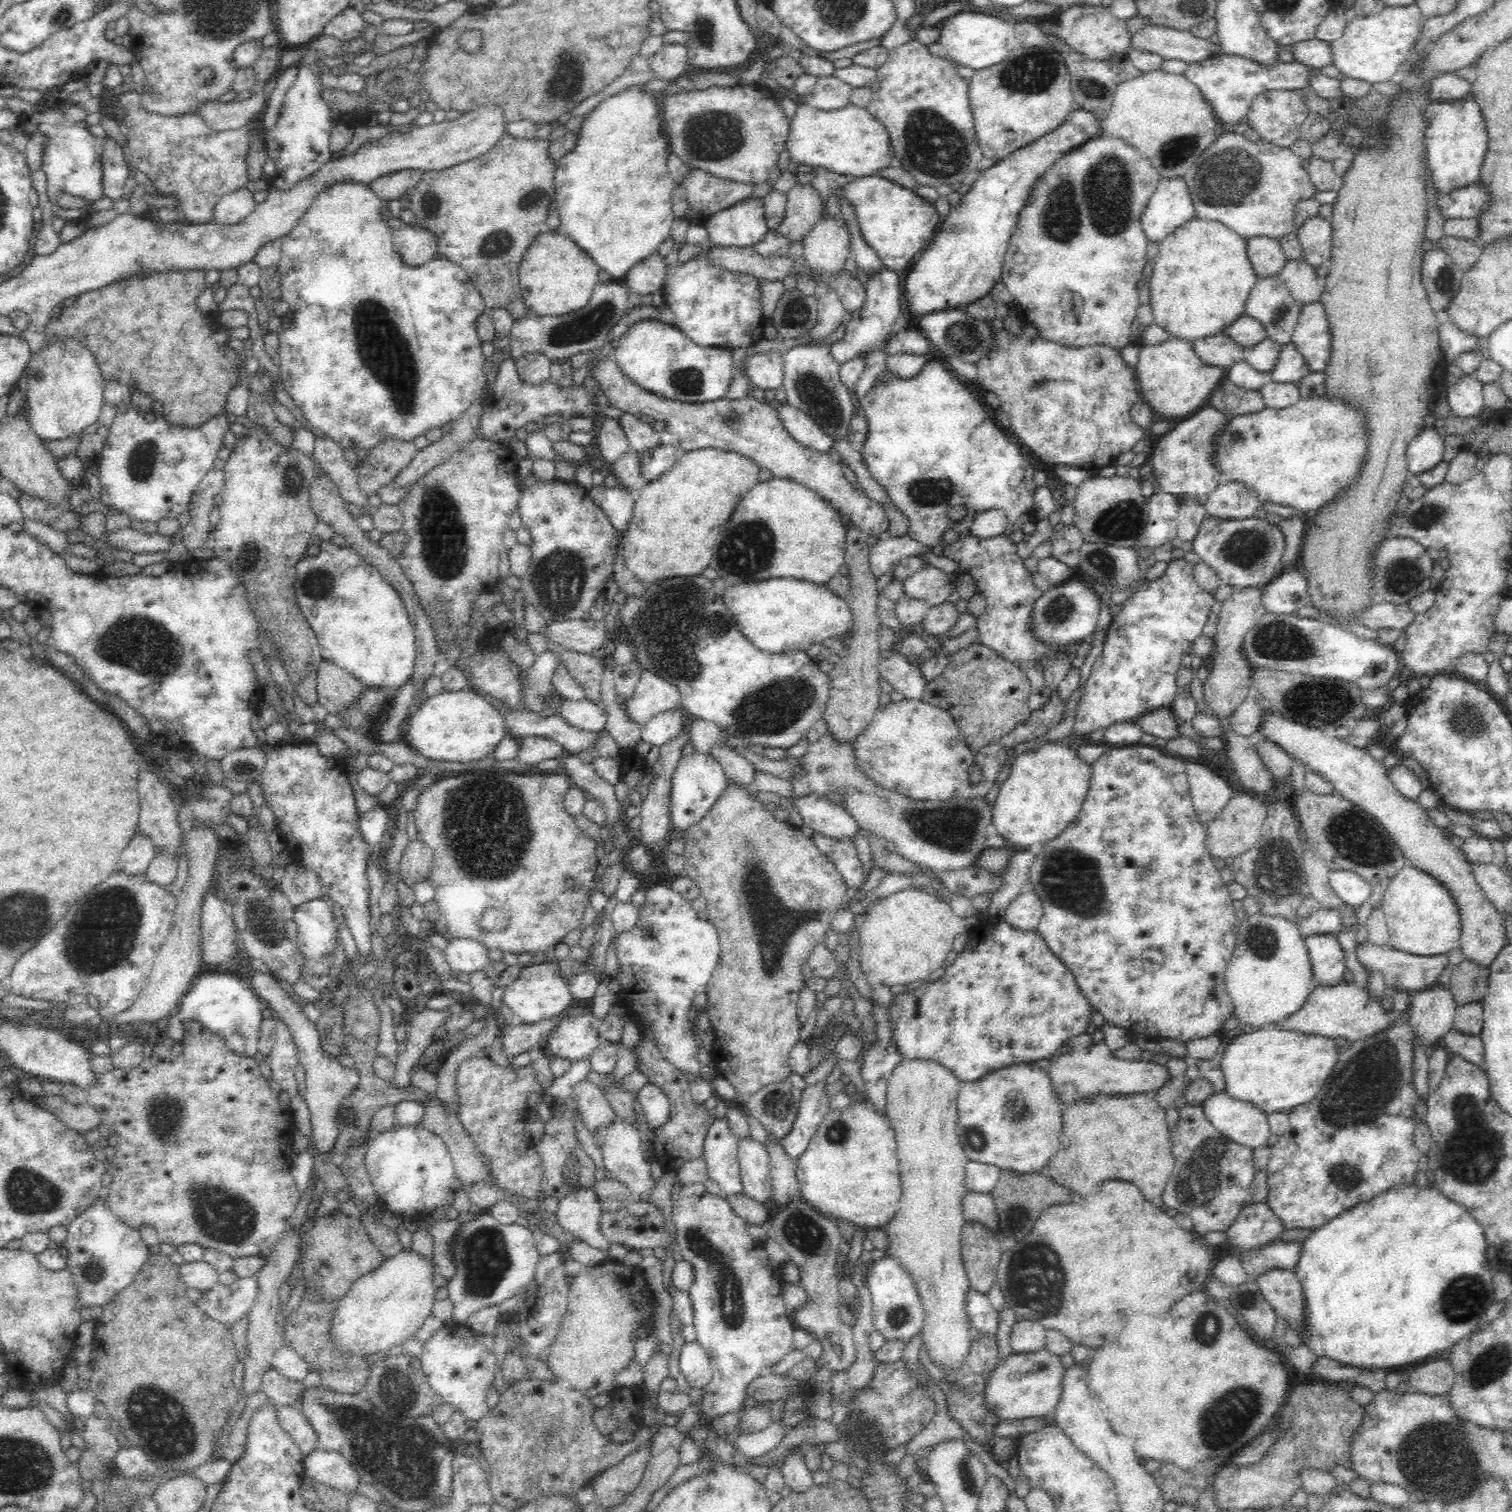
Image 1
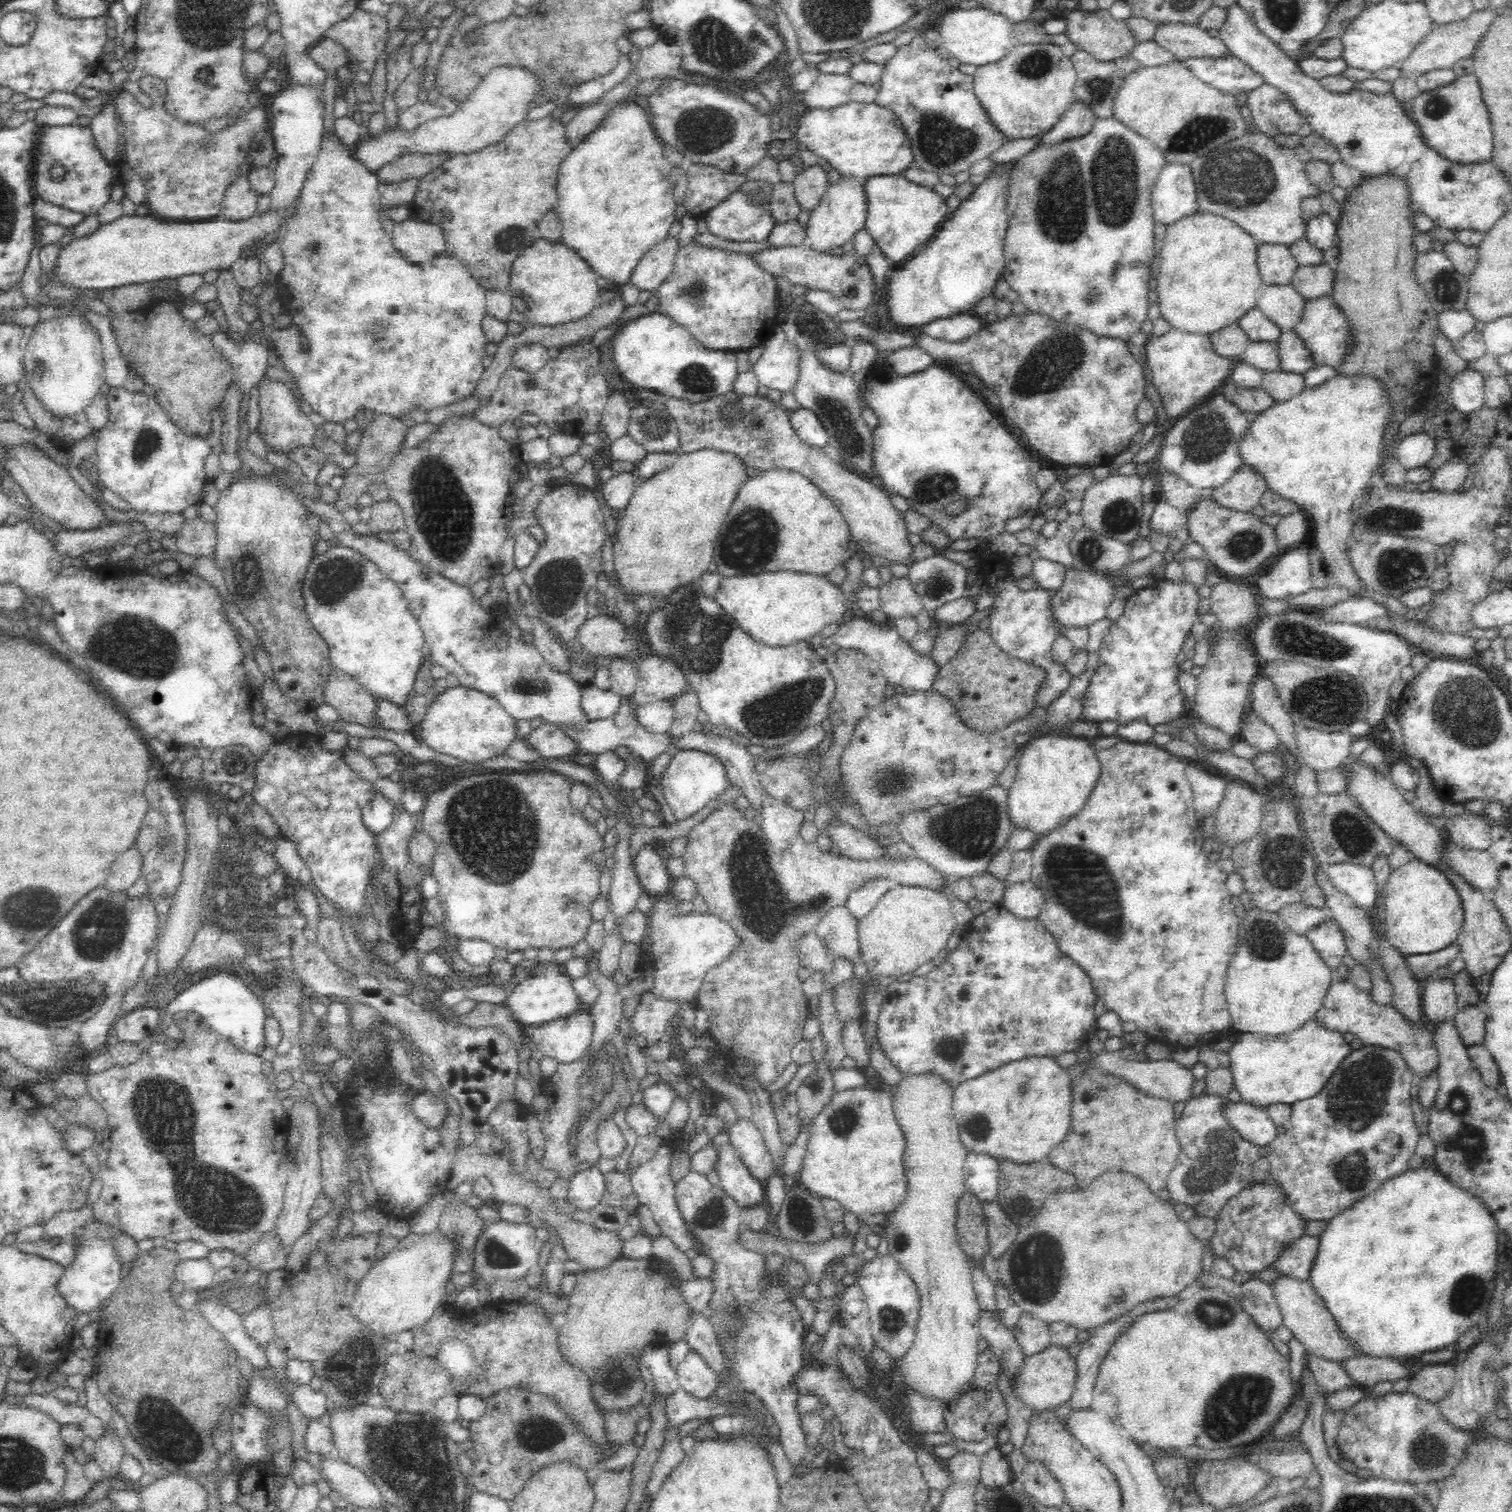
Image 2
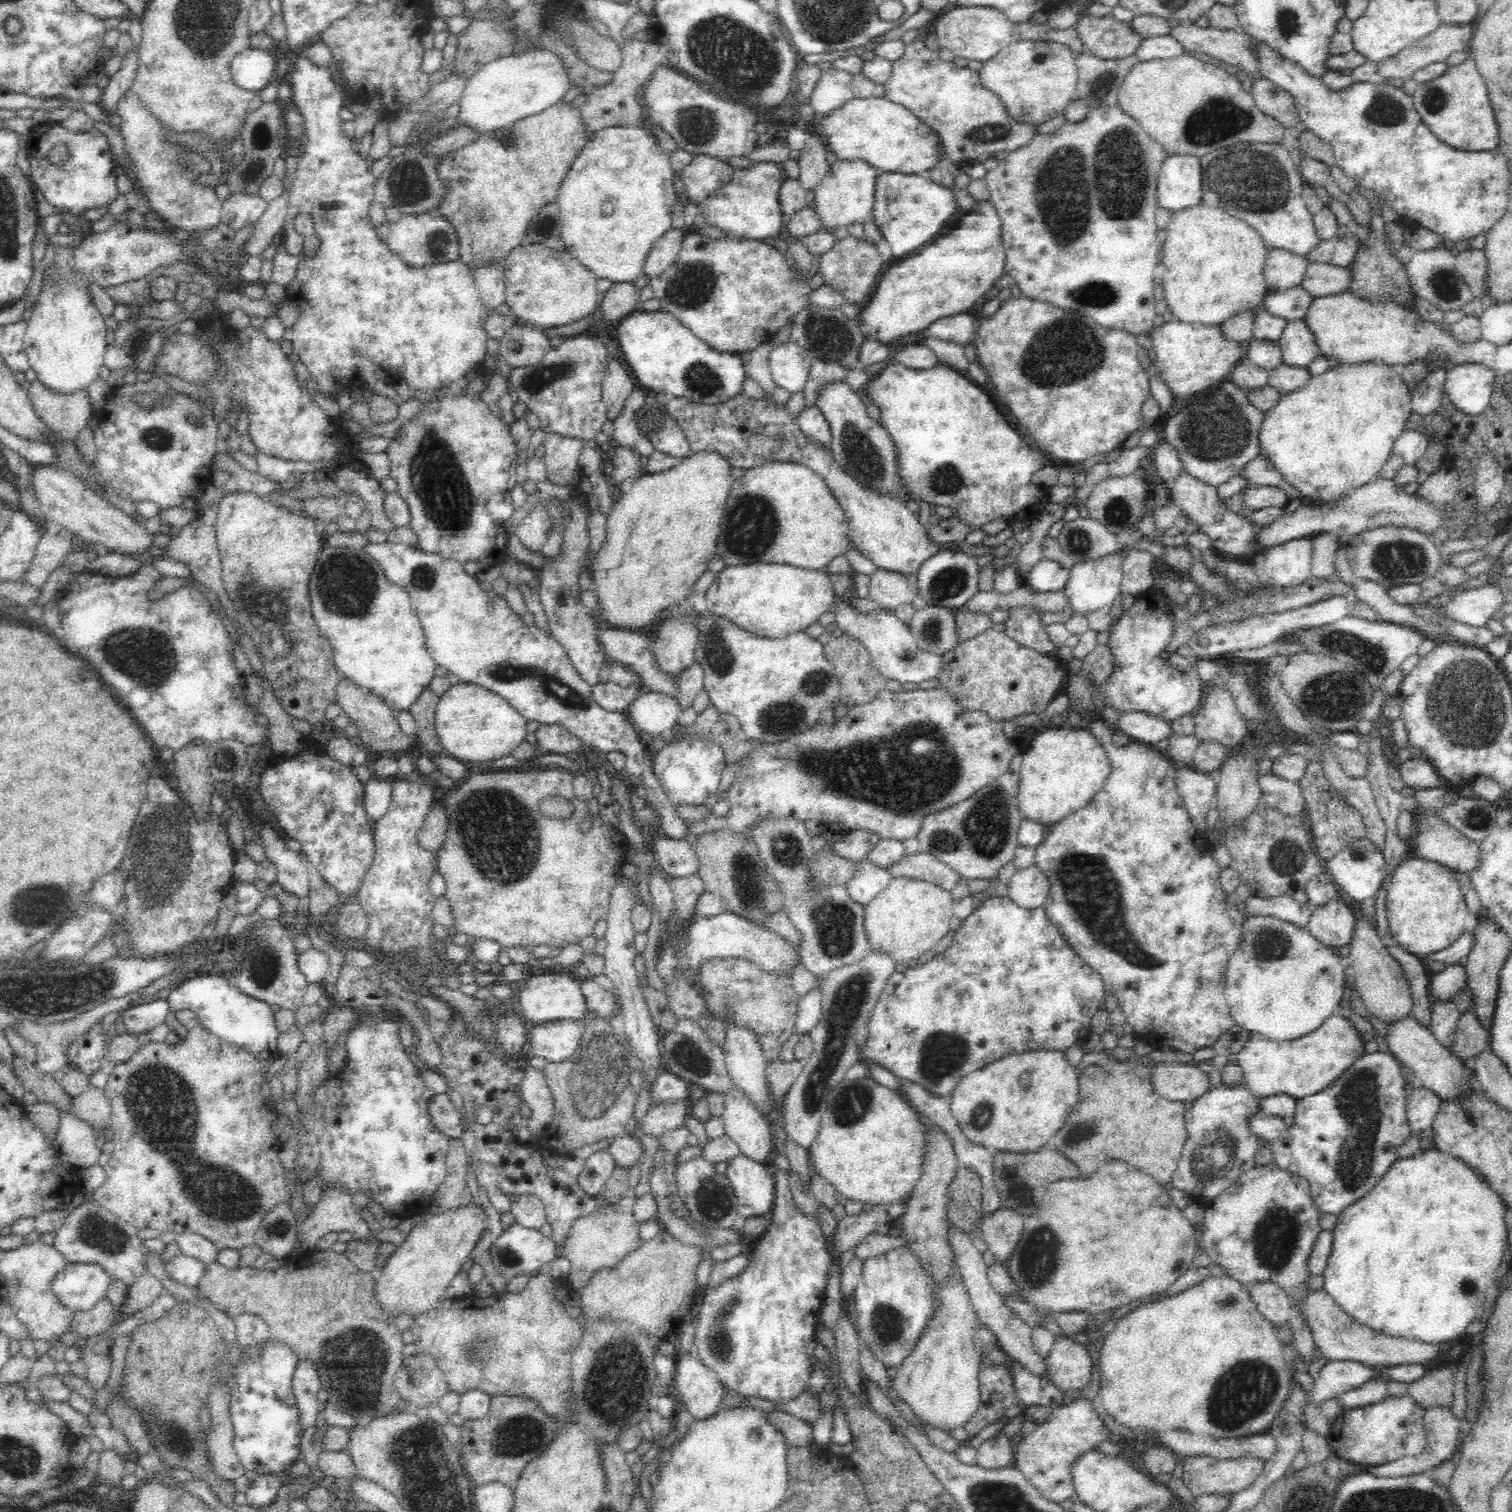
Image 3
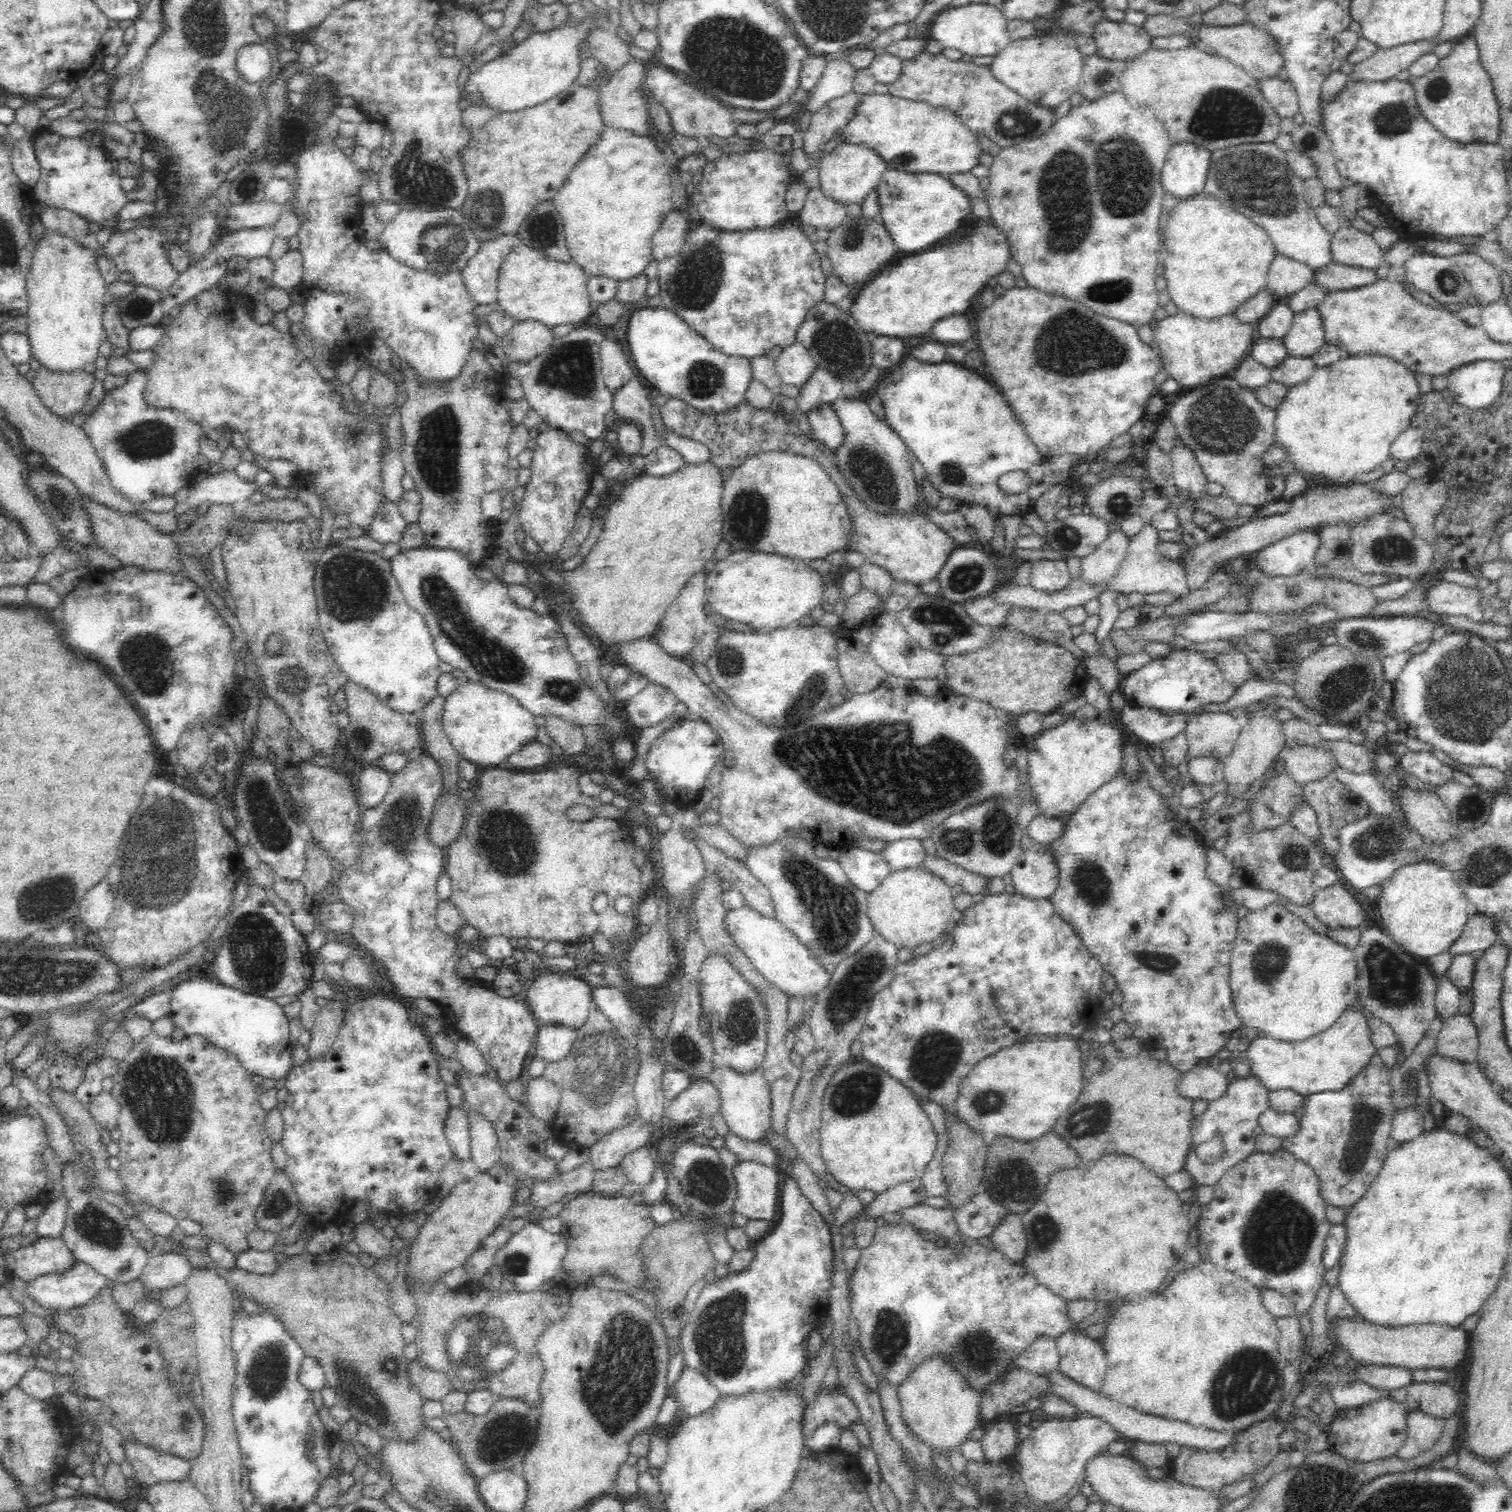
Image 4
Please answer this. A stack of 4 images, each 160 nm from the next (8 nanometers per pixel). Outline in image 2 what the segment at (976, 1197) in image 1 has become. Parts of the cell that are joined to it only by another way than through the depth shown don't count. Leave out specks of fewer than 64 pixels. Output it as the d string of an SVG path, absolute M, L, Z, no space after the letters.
M983 1202L982 1207L987 1222L988 1252L998 1259L1015 1242L1021 1228L998 1202Z

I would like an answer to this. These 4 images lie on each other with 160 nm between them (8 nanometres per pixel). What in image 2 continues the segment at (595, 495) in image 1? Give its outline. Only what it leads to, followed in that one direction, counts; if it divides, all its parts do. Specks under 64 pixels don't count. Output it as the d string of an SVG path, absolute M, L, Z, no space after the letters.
M635 470L618 472L601 485L602 497L606 504L616 512L620 512L628 504L637 485Z

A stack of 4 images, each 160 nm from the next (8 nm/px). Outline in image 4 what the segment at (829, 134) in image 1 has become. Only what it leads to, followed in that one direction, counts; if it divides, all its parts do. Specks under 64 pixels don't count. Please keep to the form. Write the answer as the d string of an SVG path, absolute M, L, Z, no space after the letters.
M870 93L857 109L857 115L837 136L844 142L865 142L874 147L886 162L887 169L932 173L942 176L971 172L984 155L979 136L947 106L931 106L922 100Z

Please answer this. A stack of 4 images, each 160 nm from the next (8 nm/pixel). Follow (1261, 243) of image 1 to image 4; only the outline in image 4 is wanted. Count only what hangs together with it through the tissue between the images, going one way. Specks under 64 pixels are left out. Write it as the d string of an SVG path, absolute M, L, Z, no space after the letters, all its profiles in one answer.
M1276 255L1267 274L1266 287L1280 301L1286 301L1313 281L1314 271L1306 264Z

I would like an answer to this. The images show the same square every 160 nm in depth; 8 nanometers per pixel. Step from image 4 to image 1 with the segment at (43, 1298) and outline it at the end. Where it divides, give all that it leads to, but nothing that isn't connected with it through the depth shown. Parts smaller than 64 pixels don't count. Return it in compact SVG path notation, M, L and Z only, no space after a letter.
M106 1198L86 1208L68 1225L68 1236L63 1245L69 1252L67 1269L75 1288L75 1298L82 1306L89 1307L108 1304L133 1281L140 1265L152 1251L144 1244L138 1230L122 1224L110 1213Z

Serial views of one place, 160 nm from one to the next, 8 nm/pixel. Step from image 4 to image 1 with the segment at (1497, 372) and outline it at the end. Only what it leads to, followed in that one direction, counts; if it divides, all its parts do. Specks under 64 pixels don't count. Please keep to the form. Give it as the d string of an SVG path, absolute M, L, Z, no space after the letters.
M1465 374L1447 388L1447 401L1450 412L1459 417L1480 415L1484 410L1483 383L1473 374Z

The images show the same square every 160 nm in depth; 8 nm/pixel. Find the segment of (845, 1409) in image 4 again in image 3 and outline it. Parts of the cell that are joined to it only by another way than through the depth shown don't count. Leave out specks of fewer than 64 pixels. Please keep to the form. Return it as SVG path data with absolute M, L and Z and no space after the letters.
M780 1409L768 1411L772 1423L784 1431L786 1440L792 1446L810 1446L813 1442L813 1424L794 1415L782 1412Z

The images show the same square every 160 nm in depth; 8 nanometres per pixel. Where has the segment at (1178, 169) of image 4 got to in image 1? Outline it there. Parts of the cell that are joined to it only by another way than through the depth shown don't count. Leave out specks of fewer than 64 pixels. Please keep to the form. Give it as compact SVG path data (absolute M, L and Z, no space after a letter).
M1160 177L1142 214L1142 227L1149 243L1159 243L1194 217L1195 208L1184 177Z

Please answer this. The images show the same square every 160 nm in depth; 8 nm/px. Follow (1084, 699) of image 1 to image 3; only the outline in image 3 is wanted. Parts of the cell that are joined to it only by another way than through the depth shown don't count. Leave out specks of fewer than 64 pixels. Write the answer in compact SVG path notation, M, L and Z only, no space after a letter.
M1146 590L1140 594L1131 608L1128 608L1110 626L1111 649L1119 661L1104 684L1106 698L1104 707L1121 712L1148 712L1163 720L1174 721L1194 713L1202 704L1207 683L1200 680L1200 672L1192 663L1187 669L1174 668L1161 658L1166 644L1172 640L1171 606L1165 594Z

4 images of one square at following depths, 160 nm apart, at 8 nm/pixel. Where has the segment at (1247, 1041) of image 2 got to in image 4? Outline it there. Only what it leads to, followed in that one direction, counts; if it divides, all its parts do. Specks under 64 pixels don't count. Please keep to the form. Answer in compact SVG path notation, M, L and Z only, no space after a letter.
M1352 1006L1342 1012L1330 1028L1306 1040L1286 1042L1270 1037L1255 1038L1246 1050L1251 1074L1258 1076L1270 1091L1286 1088L1308 1097L1325 1091L1344 1090L1377 1054L1367 1013L1365 1009Z

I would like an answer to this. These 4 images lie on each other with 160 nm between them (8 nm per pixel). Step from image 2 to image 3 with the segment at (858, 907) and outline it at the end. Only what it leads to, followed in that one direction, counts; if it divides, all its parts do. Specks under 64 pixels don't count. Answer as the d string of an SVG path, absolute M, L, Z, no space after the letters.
M870 858L856 861L845 887L854 901L868 904L890 882L892 871L876 865Z

